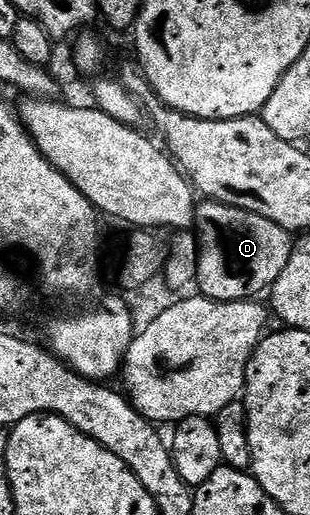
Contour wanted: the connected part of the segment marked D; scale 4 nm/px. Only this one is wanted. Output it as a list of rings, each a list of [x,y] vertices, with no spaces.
[[[203,201],[196,206],[194,230],[199,241],[198,294],[204,299],[216,299],[219,303],[242,303],[254,300],[259,294],[270,292],[277,277],[285,273],[293,246],[292,232],[252,211],[230,207],[227,203]]]

